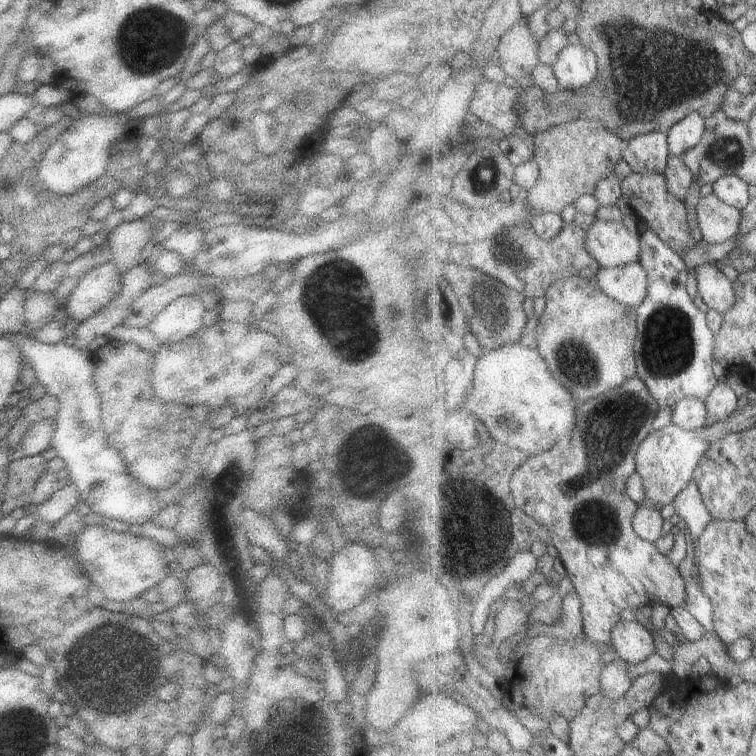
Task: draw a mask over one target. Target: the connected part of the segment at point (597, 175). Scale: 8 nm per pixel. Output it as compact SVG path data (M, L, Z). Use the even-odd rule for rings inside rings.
M574 119L533 135L532 138L536 147L534 160L540 168L540 178L529 192L527 202L535 212L539 212L539 202L541 206L554 206L558 211L571 205L579 196L594 195L602 178L613 174L628 146L627 141L592 119Z

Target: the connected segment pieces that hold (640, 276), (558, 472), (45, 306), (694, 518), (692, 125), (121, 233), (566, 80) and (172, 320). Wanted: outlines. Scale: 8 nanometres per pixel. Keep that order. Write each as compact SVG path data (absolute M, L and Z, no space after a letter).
M639 262L615 268L601 267L596 278L599 288L620 304L637 309L646 300L648 275Z
M631 378L627 380L627 384L623 384L623 388L619 388L619 392L611 392L611 396L603 396L603 400L589 400L585 404L579 406L579 422L575 426L575 432L571 432L571 436L565 436L555 448L549 452L543 452L537 456L530 457L525 466L519 466L519 470L515 470L513 480L511 480L510 488L516 506L532 517L538 524L545 526L552 537L551 544L557 549L562 564L566 570L567 576L582 600L582 618L584 619L584 635L593 642L610 644L611 634L620 623L623 623L623 612L628 609L636 609L637 606L643 604L655 606L663 604L673 607L684 607L687 592L685 592L685 578L679 572L679 568L665 556L659 552L659 548L655 544L642 540L638 534L634 532L634 517L640 508L627 494L627 482L634 476L636 472L636 455L641 444L654 432L655 416L660 406L652 396L650 389L645 381L639 378Z
M29 287L24 290L25 302L23 302L23 322L25 328L29 330L29 336L33 340L35 332L41 330L45 324L49 324L54 318L55 312L60 308L53 298L53 294L45 292L37 292Z
M691 482L683 490L676 500L673 500L675 514L687 524L687 534L692 538L699 538L707 526L714 520L711 512L707 510L703 503L699 486Z
M693 112L667 132L670 152L676 156L683 155L683 152L695 148L701 142L705 132L705 117L699 112Z
M142 218L123 220L111 233L107 234L106 243L111 248L111 264L125 275L135 264L139 264L141 250L150 237L153 221Z
M581 43L563 48L553 68L559 85L565 90L589 88L599 76L595 52Z
M182 295L163 308L146 329L160 345L171 345L199 329L206 308L195 295Z

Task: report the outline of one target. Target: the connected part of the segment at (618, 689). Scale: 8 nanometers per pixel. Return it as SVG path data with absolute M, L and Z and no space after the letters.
M615 659L603 668L601 672L601 694L611 700L622 698L634 684L634 679L629 674L628 663L623 659Z

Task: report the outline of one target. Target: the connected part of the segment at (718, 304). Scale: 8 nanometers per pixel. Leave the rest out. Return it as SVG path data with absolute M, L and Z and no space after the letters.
M703 264L695 268L698 284L698 295L708 309L722 315L729 312L737 302L734 282L731 282L717 266Z

